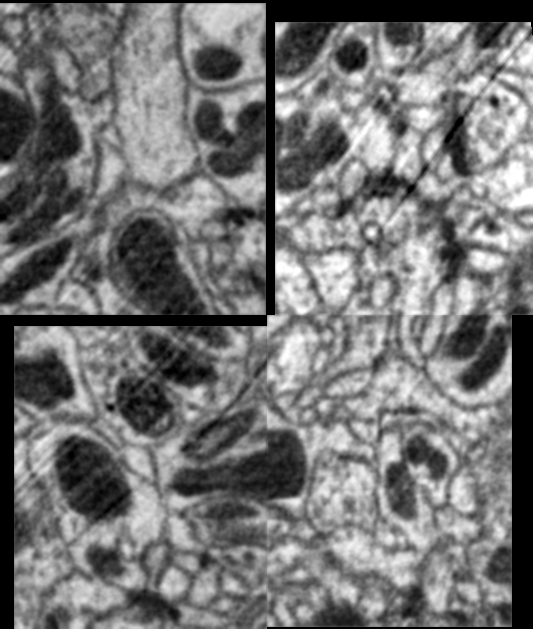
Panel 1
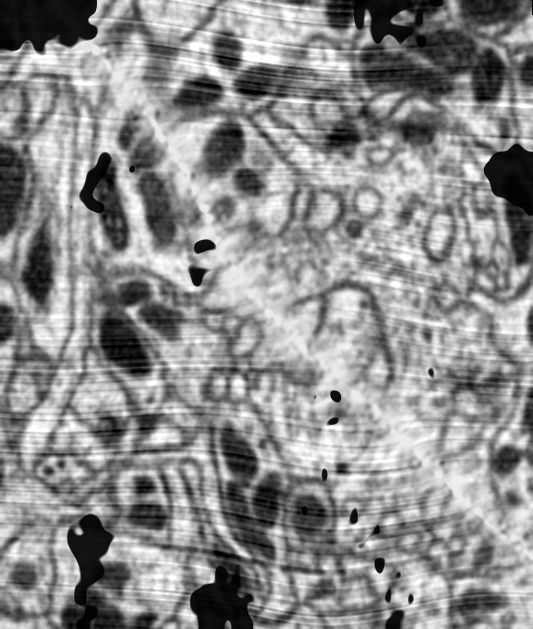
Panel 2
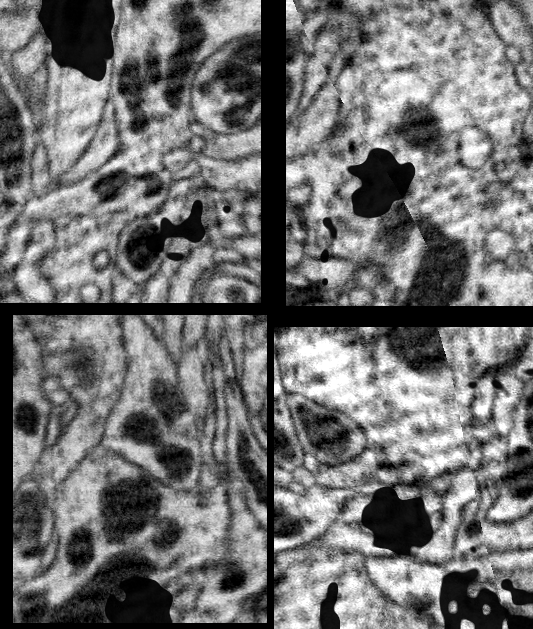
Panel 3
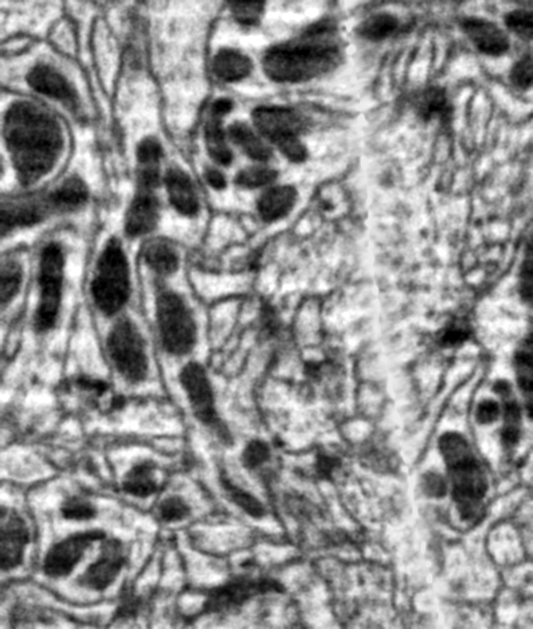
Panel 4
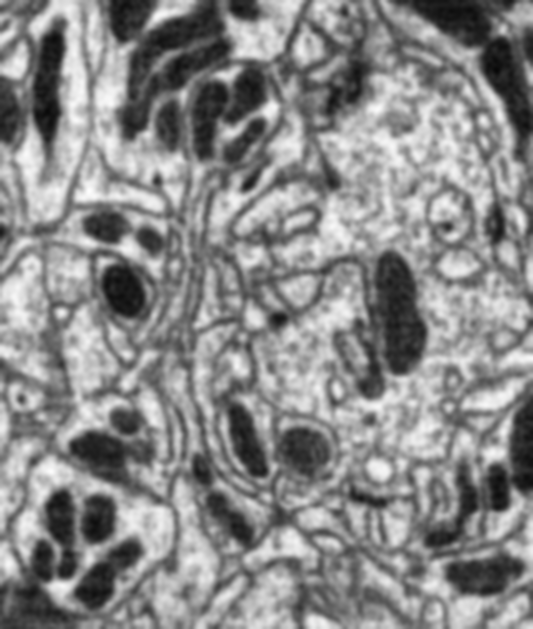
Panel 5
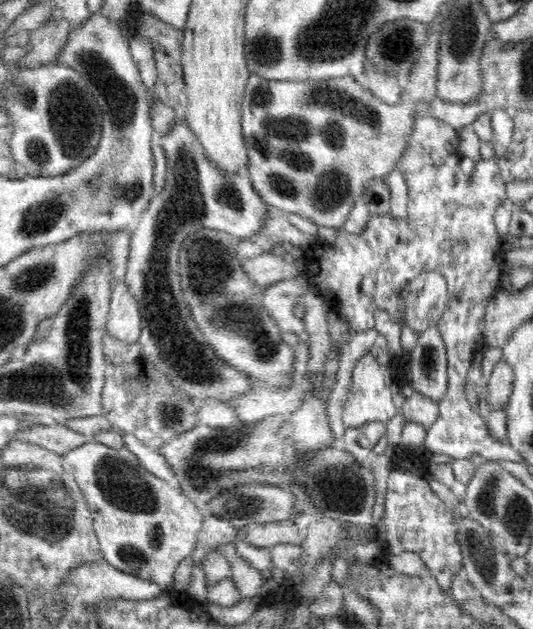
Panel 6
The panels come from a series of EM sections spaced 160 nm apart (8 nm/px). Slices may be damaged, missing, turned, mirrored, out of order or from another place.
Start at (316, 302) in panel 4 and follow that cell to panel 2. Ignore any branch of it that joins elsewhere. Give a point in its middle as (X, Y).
(303, 322)

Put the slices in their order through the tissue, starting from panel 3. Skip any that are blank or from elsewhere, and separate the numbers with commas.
3, 5, 2, 4, 6, 1

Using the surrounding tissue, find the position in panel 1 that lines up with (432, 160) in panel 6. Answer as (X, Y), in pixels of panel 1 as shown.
(383, 148)

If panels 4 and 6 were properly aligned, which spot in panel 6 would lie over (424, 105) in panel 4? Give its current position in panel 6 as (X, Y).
(442, 114)

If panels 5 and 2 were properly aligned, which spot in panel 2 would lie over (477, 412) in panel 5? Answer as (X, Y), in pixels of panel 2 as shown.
(484, 436)

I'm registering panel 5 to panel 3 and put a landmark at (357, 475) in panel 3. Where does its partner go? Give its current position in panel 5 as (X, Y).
(323, 485)

